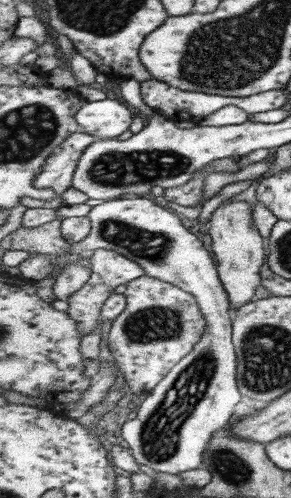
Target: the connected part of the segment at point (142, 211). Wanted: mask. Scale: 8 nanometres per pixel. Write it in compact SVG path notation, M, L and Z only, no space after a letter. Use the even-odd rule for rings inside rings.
M130 196L130 199L109 200L92 207L87 216L91 219L91 233L81 243L71 245L73 253L91 254L97 249L118 251L127 259L139 263L140 267L144 268L146 275L164 280L166 283L181 287L183 291L193 293L207 318L208 327L203 339L163 378L163 381L153 391L145 394L145 401L137 411L137 419L125 423L125 429L121 431L122 439L125 439L135 459L141 465L144 464L153 470L171 473L171 475L203 468L205 451L209 449L213 435L229 424L235 409L237 409L237 403L241 401L241 391L237 389L239 385L237 385L236 347L233 343L233 314L231 313L231 303L229 303L229 293L227 293L218 273L218 265L215 265L211 253L205 249L203 241L183 225L183 219L179 217L179 214L167 207L157 205L149 196L137 198Z

